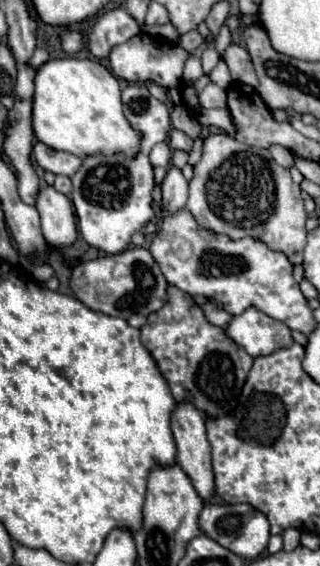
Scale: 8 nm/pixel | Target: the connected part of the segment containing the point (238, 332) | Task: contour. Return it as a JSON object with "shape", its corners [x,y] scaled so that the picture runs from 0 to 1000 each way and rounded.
{"shape":[[[769,546],[763,553],[725,560],[700,581],[713,599],[756,613],[775,627],[838,627],[875,613],[913,610],[906,581],[806,546]]]}

